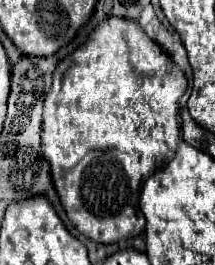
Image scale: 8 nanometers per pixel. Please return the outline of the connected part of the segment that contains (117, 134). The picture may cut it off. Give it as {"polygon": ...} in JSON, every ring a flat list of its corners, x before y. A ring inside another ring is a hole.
{"polygon":[[107,16,89,34,85,44,59,63,44,101,41,148,51,164,51,178,59,200,81,234,99,244,113,244,145,230,145,218,139,210,139,194,143,182,157,170,157,166,175,156,181,138,179,98,185,90,187,78,183,70,179,70,161,46,157,46,157,42,129,18]]}

